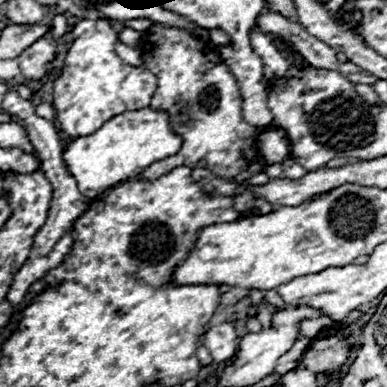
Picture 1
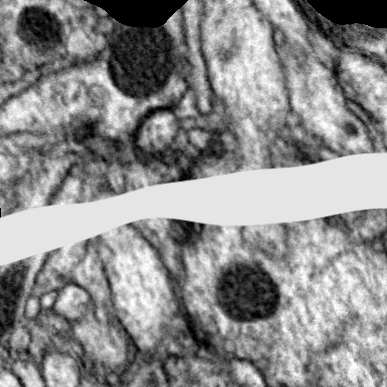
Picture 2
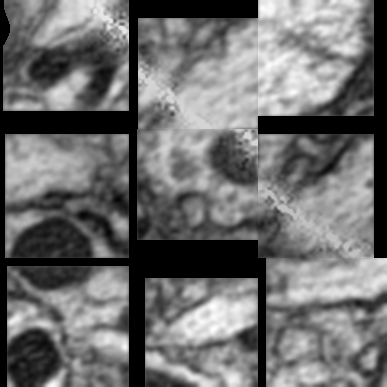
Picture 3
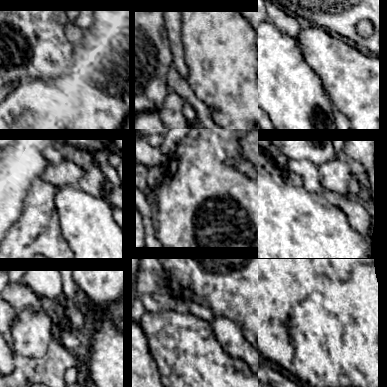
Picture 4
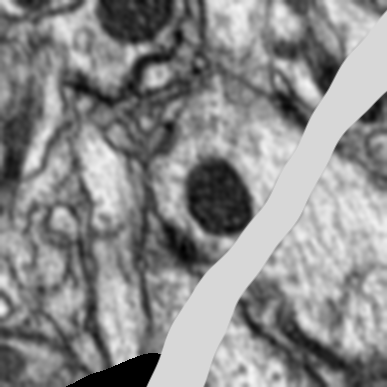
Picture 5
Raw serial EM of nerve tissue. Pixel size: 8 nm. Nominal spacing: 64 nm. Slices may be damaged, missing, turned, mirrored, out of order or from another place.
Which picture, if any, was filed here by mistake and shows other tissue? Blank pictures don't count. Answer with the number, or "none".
none

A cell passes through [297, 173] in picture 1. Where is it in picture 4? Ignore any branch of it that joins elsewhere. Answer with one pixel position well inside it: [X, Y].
[171, 112]

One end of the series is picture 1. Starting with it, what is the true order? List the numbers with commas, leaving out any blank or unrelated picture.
1, 2, 4, 5, 3

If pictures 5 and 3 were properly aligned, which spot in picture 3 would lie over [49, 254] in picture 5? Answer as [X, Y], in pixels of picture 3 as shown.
[299, 348]

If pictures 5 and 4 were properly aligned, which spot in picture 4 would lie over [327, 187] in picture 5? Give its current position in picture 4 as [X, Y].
[281, 217]

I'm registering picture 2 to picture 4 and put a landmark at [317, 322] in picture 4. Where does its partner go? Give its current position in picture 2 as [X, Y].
[353, 372]

